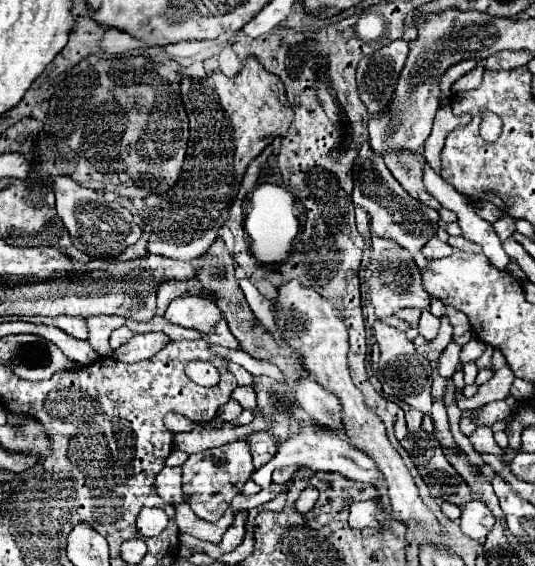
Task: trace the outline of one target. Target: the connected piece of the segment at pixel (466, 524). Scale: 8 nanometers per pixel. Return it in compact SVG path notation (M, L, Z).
M475 499L463 507L463 513L459 519L461 531L477 541L483 541L487 537L493 523L495 523L493 513L487 509L487 505L483 505L481 501L475 501Z

